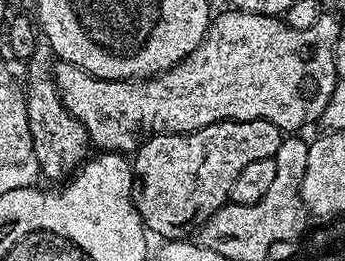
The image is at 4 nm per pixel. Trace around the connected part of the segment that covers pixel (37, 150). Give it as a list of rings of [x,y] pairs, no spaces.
[[[42,42],[27,61],[28,84],[26,86],[26,113],[24,119],[32,134],[34,154],[40,166],[40,174],[58,182],[77,169],[87,155],[89,136],[84,126],[63,104],[61,92],[54,80],[52,71],[53,52],[49,45]]]

